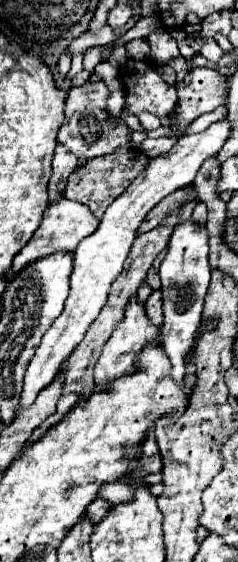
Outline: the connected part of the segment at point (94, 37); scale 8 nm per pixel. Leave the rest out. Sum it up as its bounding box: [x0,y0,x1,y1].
[69,25,113,53]

